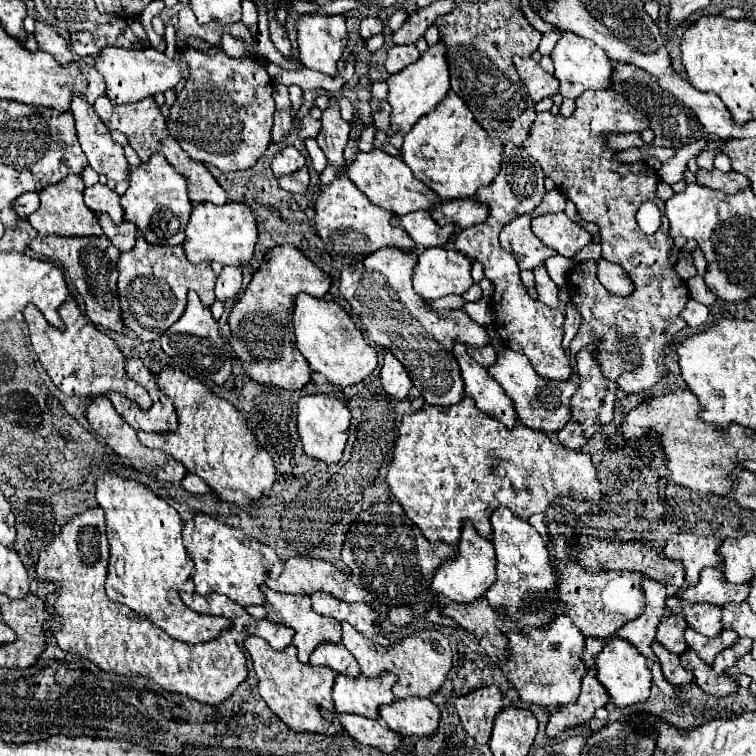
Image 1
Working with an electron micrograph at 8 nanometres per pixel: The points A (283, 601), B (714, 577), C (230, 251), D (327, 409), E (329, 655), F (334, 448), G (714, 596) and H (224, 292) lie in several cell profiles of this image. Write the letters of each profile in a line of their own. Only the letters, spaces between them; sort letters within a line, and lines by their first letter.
A
B G
C
D F
E
H

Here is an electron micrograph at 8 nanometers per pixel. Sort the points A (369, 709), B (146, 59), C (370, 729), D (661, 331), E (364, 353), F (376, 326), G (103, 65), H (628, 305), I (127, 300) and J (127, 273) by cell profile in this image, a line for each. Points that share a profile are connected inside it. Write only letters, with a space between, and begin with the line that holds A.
A
B G
C
D H
E
F
I J

